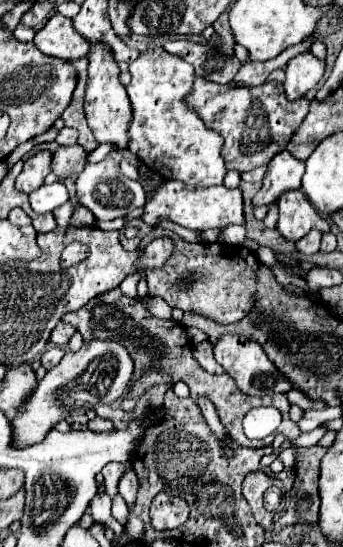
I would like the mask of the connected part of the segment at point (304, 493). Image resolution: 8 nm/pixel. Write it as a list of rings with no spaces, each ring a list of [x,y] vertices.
[[[312,446],[300,448],[298,464],[296,464],[296,482],[290,492],[290,504],[282,518],[272,524],[274,530],[280,530],[290,524],[314,524],[318,522],[318,474],[320,474],[320,460],[326,454],[326,448]]]

